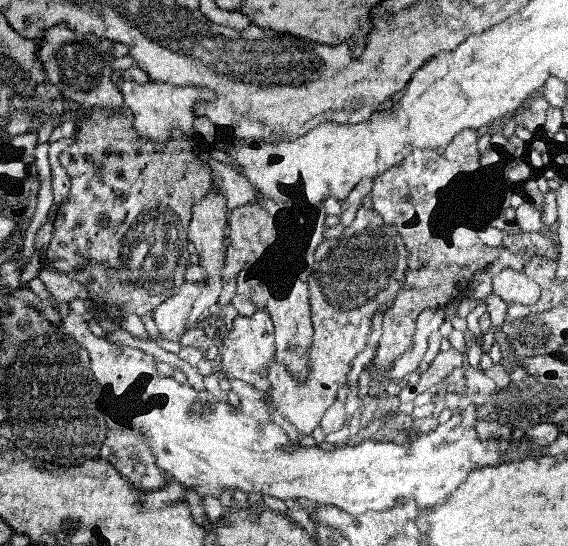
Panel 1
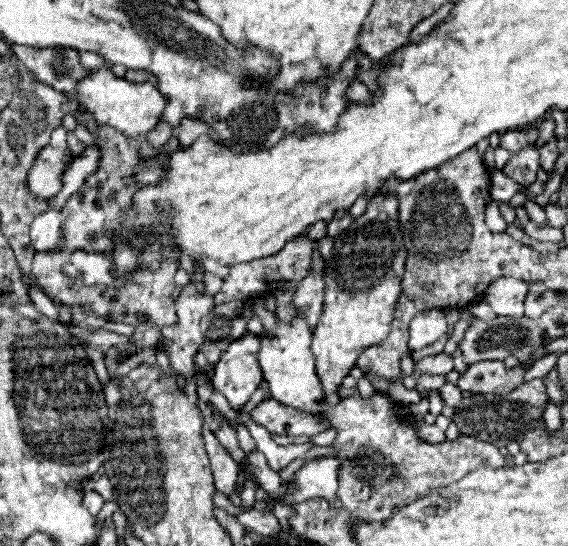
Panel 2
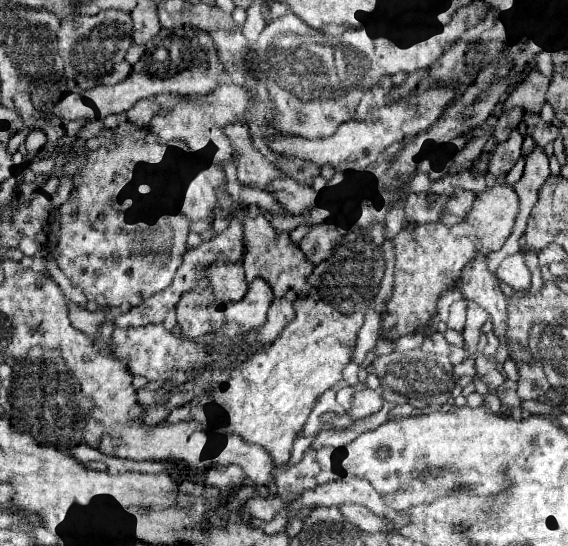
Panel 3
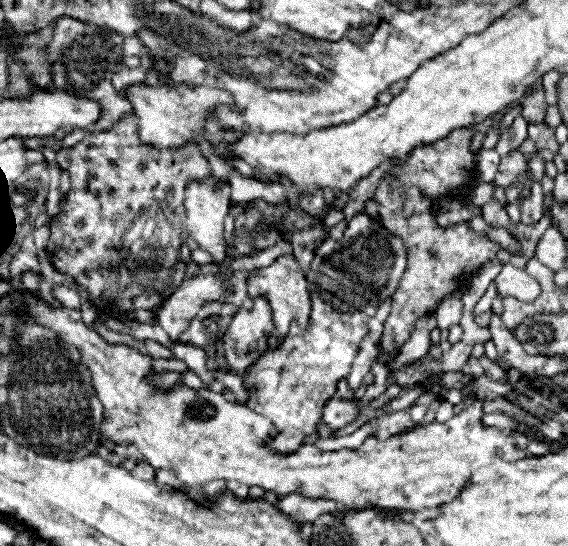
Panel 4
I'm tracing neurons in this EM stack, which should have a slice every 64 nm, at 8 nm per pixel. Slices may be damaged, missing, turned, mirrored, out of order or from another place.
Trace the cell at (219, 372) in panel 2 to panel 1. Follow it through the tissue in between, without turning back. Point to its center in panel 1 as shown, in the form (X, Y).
(246, 355)

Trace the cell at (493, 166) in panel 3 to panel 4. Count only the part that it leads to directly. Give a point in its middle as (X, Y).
(516, 165)

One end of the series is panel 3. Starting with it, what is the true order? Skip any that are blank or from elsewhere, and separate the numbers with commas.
3, 4, 1, 2

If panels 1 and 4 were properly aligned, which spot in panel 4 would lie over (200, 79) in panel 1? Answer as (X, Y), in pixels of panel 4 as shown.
(200, 79)

